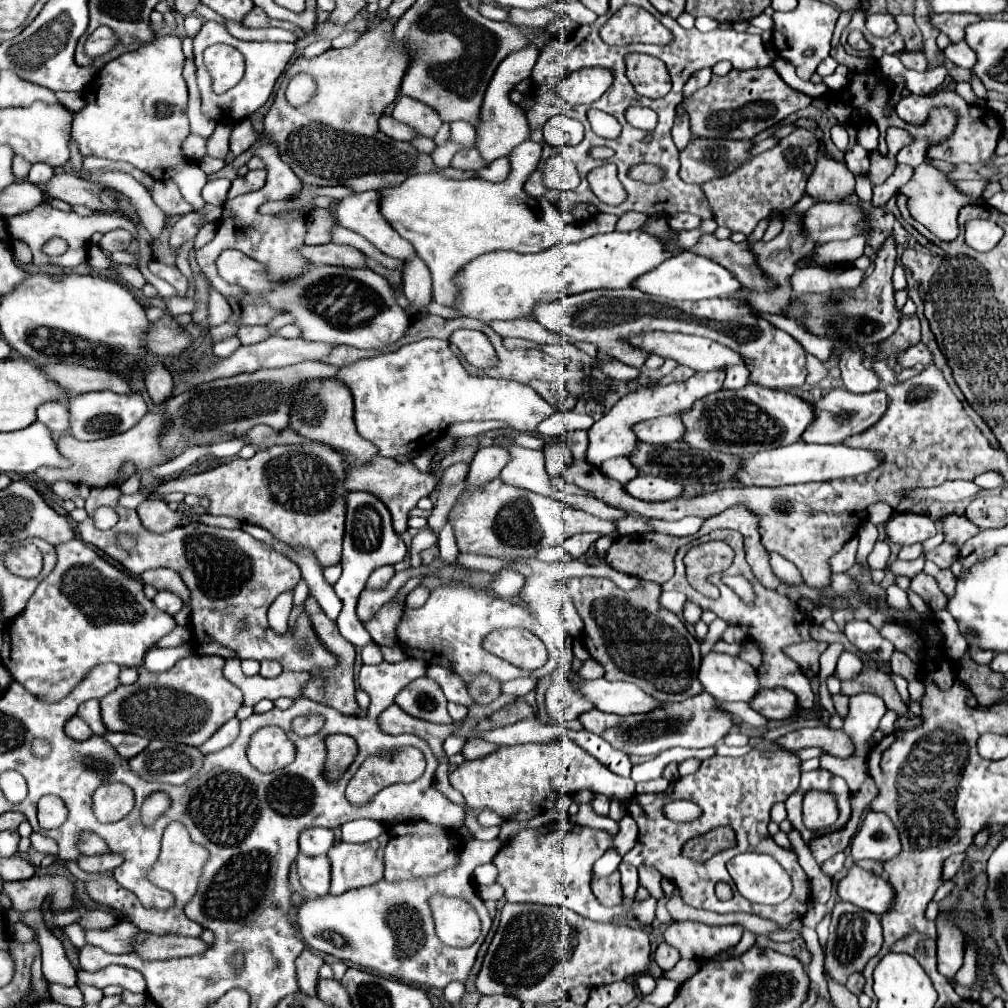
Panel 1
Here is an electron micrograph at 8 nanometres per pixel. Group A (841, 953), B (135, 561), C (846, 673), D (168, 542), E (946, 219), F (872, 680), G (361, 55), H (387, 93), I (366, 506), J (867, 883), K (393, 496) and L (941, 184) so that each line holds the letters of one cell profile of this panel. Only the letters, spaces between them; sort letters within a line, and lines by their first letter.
A
B D
C
E L
F
G H
I
J
K

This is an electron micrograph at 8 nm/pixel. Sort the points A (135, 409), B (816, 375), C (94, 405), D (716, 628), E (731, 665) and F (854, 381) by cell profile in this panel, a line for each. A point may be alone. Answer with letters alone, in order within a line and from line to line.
A C
B
D
E
F

